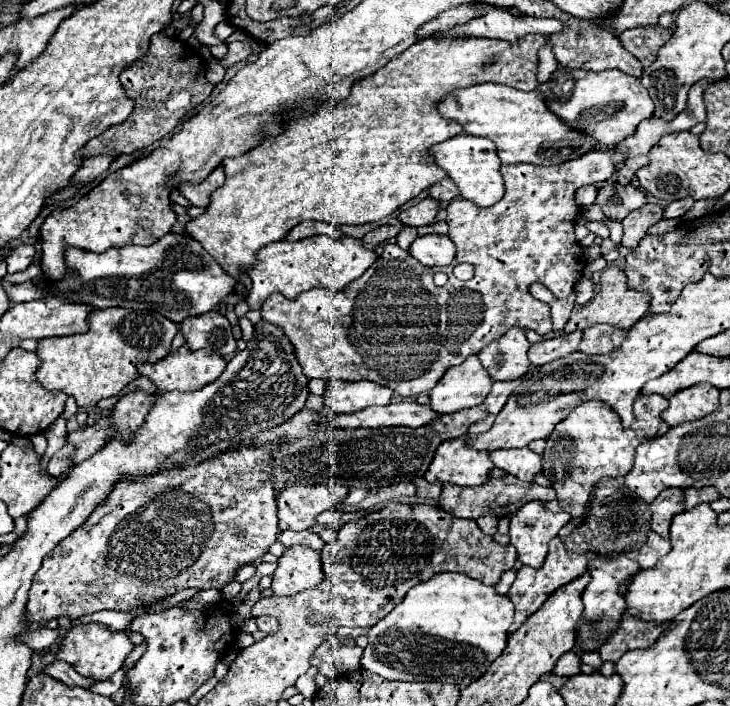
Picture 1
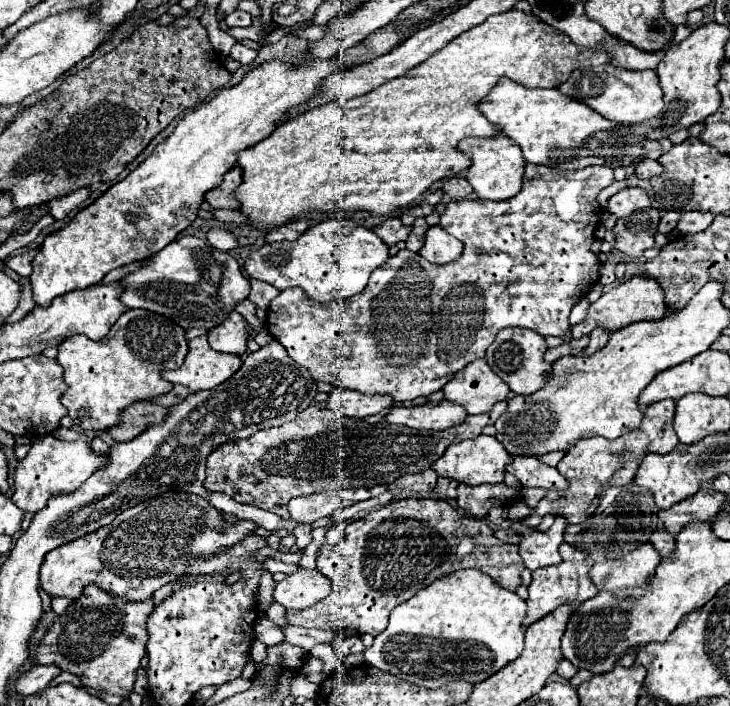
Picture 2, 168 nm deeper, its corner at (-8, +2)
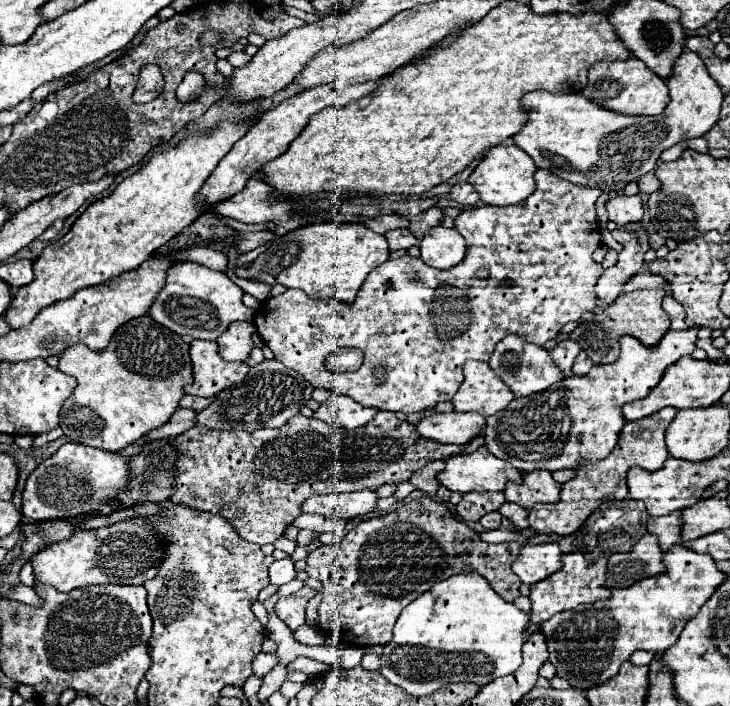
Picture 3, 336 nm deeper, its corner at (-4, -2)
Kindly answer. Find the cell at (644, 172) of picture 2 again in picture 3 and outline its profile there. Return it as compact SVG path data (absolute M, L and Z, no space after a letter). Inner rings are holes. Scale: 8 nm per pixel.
M649 172L649 174L645 174L645 178L639 178L639 190L643 192L643 194L653 194L653 192L657 192L659 188L661 188L661 182L659 182L659 178L655 176L655 172Z

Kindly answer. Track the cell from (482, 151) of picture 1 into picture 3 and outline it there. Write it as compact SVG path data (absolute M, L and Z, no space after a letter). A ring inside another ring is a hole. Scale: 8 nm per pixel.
M493 146L479 166L471 172L469 184L481 194L481 200L491 206L509 206L523 202L535 190L535 162L519 146Z

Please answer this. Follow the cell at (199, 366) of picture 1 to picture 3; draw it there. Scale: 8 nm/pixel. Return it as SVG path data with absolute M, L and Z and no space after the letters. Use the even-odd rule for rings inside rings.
M193 340L191 342L191 360L193 360L193 378L195 378L195 382L191 386L185 386L185 392L191 394L191 396L205 396L205 398L217 396L221 390L225 390L233 384L239 384L249 372L249 366L245 362L227 362L227 360L223 360L219 356L217 342L209 342L209 340Z

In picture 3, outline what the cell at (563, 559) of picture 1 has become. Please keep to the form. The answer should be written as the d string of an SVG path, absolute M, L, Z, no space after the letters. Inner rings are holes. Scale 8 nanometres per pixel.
M574 552L562 554L563 566L561 570L557 570L555 574L551 574L549 578L541 580L541 582L535 582L531 586L531 602L533 602L533 610L531 610L531 622L533 624L541 624L545 620L549 620L553 614L557 612L563 612L563 610L571 610L575 608L577 604L583 604L583 602L597 602L599 598L609 598L609 588L605 586L607 576L607 558L605 556L599 556L595 560L589 560L585 558L585 554L582 552Z

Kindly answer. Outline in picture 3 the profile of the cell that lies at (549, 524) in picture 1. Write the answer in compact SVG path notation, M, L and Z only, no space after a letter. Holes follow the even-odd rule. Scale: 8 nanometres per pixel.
M555 542L551 544L525 544L517 560L513 562L513 572L525 584L535 584L553 572L561 570L561 550Z

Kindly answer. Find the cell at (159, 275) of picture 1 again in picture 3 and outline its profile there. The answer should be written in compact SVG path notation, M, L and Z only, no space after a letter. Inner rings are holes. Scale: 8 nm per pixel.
M177 262L171 266L167 284L151 306L149 316L155 322L177 332L179 336L189 334L201 340L217 340L229 328L231 322L253 320L255 312L245 308L241 296L243 290L235 282L231 282L229 276L225 276L223 272L209 270L195 262Z

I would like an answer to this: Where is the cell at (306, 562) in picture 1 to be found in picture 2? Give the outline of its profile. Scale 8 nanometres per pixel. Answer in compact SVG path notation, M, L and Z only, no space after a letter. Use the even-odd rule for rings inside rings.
M299 566L297 572L287 574L285 580L275 584L273 598L287 610L301 610L313 606L317 600L323 600L329 590L329 580L317 568Z

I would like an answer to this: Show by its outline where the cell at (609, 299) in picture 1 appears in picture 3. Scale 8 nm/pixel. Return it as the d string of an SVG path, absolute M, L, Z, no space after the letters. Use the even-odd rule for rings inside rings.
M661 288L657 290L637 290L637 292L625 292L621 294L609 308L607 308L607 322L601 322L599 328L577 328L571 332L571 340L575 340L583 352L587 352L589 360L593 360L593 364L611 364L619 358L619 338L629 334L637 340L641 340L641 344L653 348L657 344L657 340L663 338L663 334L669 330L669 316L665 314L661 302L663 302L665 292Z

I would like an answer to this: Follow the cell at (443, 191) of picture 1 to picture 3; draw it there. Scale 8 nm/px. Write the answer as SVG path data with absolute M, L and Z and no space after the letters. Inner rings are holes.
M467 182L465 184L455 184L453 190L451 190L451 198L455 202L459 202L463 208L473 208L473 206L477 206L481 202L477 190Z

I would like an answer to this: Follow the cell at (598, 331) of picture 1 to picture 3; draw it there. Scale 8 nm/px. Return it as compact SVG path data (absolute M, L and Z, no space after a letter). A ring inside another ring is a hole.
M579 352L579 356L575 358L575 364L573 364L573 374L583 376L583 374L587 374L591 370L591 366L593 366L593 362L587 358L587 354Z

